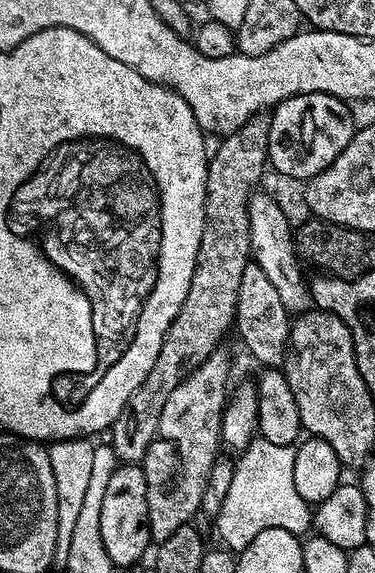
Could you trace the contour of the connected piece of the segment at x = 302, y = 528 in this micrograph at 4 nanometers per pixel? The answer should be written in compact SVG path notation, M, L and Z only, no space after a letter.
M255 438L236 457L227 499L223 502L223 510L215 518L217 532L221 535L220 543L228 551L239 554L248 544L255 542L255 537L263 534L263 530L278 528L298 534L310 531L313 512L311 505L295 490L295 456L294 445L277 446Z

